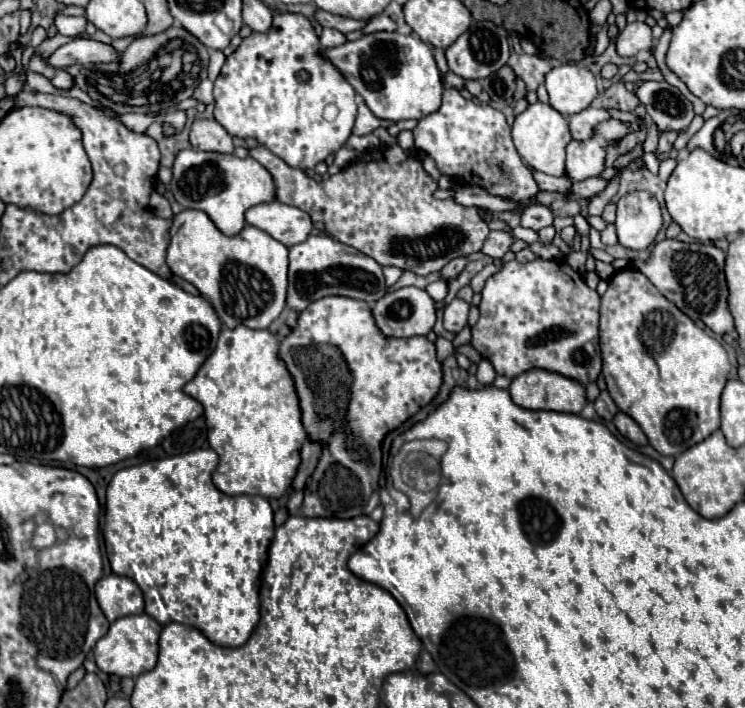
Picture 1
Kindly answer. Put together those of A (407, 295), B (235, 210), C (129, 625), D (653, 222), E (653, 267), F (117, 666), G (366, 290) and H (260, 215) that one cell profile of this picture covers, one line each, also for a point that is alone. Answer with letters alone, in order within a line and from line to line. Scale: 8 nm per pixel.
A
B
C F
D
E
G
H

